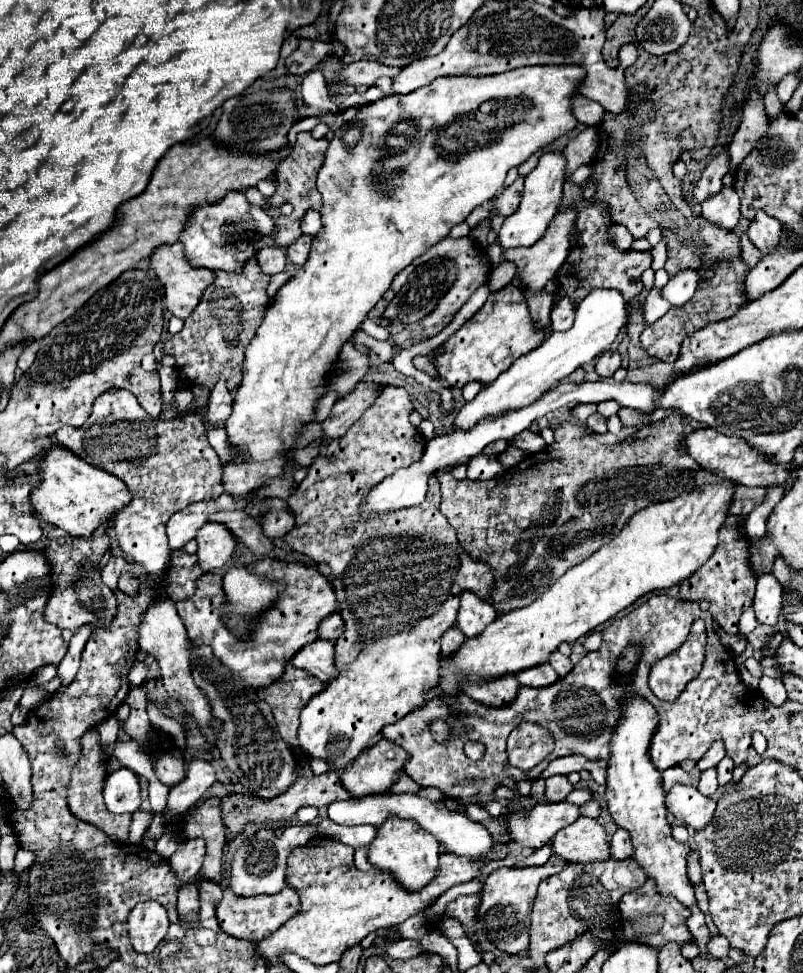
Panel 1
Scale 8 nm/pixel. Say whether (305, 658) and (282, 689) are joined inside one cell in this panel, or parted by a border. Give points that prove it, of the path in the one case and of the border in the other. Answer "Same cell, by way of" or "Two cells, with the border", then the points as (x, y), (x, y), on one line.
Two cells, with the border (290, 663), (295, 668), (305, 670), (311, 676), (315, 676), (315, 678), (323, 682), (328, 682)

